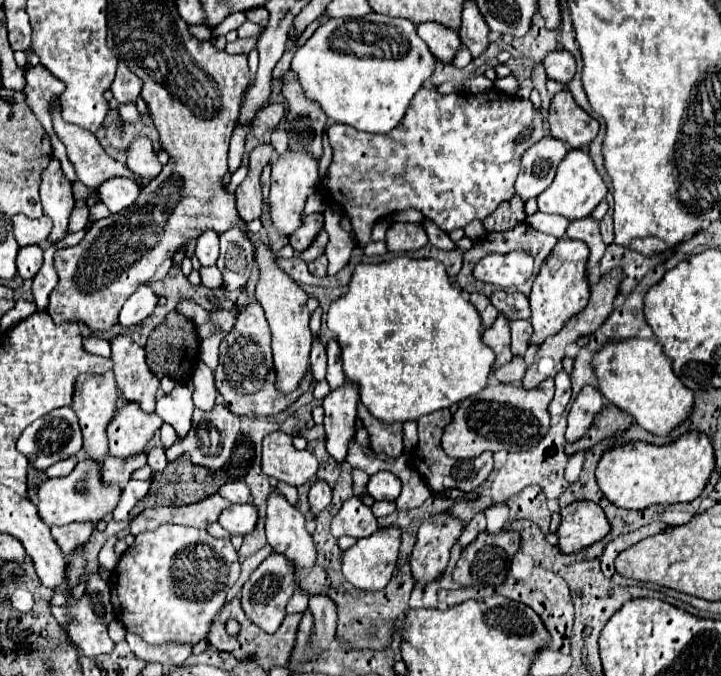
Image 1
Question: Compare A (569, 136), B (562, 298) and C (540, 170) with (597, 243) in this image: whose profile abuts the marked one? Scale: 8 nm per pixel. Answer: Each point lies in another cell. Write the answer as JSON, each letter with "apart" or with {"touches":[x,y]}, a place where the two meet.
{"A":"apart","B":{"touches":[586,246]},"C":"apart"}

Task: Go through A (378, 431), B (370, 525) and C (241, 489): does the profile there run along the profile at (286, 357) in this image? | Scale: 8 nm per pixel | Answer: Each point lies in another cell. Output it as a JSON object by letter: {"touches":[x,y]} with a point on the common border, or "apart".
{"A":"apart","B":"apart","C":"apart"}

